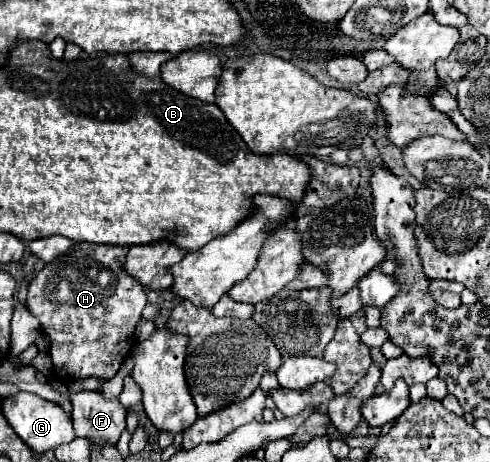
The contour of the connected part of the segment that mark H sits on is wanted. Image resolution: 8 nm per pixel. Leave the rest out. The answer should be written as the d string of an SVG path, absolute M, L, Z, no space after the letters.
M80 242L80 244L76 244L68 254L64 254L62 258L56 258L56 260L48 262L48 264L38 272L38 276L34 278L34 282L30 284L30 288L28 288L28 310L40 320L44 334L50 338L50 358L52 358L54 372L56 372L58 378L62 378L62 380L78 380L78 378L90 378L90 376L94 376L94 378L106 378L106 380L110 380L110 378L114 378L114 374L118 372L122 360L124 360L124 358L130 354L130 350L134 348L134 344L136 344L136 340L132 338L132 336L134 336L134 326L136 326L136 322L140 320L142 310L144 310L144 306L146 306L146 292L144 292L144 288L142 288L142 282L138 282L138 278L134 278L132 274L128 274L128 272L124 270L124 262L126 262L128 250L130 250L128 246Z

